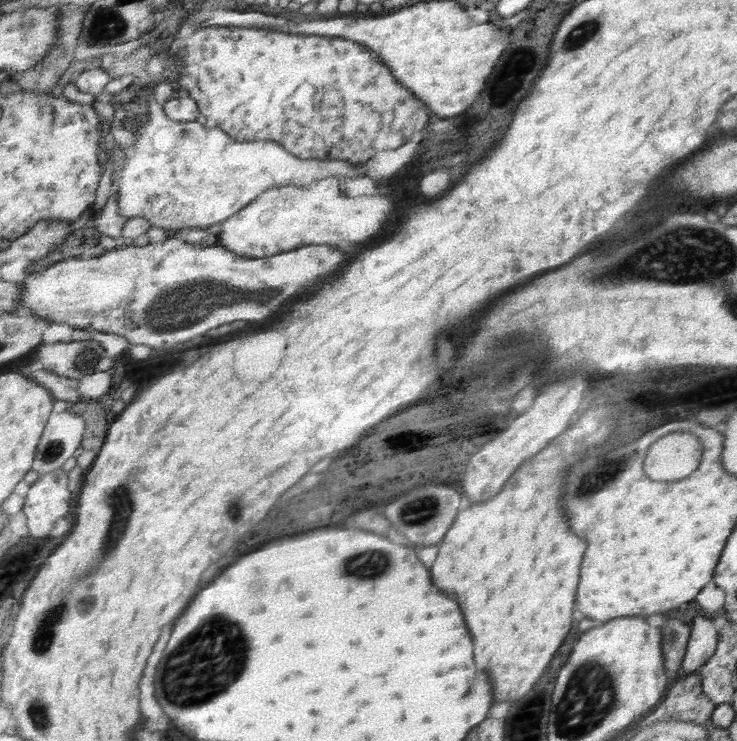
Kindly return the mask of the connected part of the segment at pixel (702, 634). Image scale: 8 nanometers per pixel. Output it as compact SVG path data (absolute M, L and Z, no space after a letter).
M704 613L693 618L689 645L680 665L680 673L685 675L694 673L703 666L713 655L717 648L718 634L712 617Z

